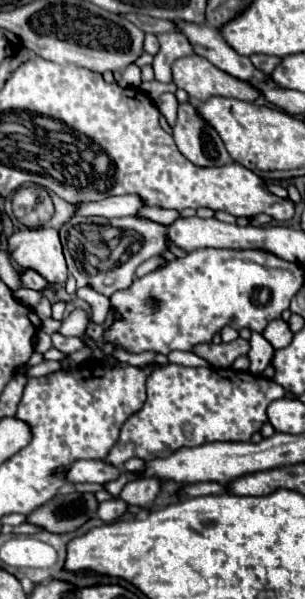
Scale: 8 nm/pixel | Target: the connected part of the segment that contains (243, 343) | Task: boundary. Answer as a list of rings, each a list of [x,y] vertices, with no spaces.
[[[237,338],[233,342],[221,342],[221,344],[197,344],[193,348],[193,354],[209,360],[213,368],[229,368],[239,356],[245,356],[249,352],[249,342],[243,338]]]

